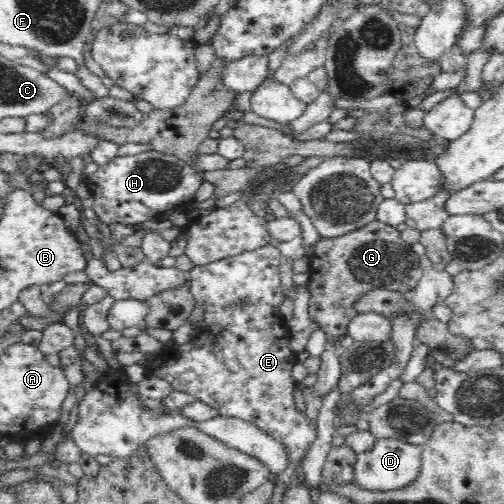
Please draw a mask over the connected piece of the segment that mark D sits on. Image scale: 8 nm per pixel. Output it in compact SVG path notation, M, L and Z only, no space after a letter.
M378 439L370 452L358 455L353 480L366 490L398 490L414 480L422 466L422 447L405 440Z

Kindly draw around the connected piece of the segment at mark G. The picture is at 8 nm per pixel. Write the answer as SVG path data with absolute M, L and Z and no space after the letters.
M376 220L370 222L366 228L350 232L346 236L334 240L320 240L316 245L315 257L310 269L313 273L308 283L310 293L309 316L312 323L318 325L316 330L323 331L341 339L346 333L347 325L357 316L354 302L362 295L376 289L393 290L396 292L411 293L418 284L426 269L421 266L418 254L413 252L413 245L404 242L401 233L396 227L389 226Z

